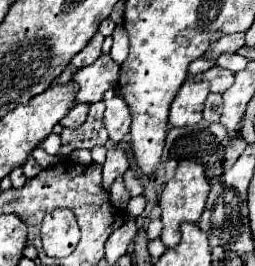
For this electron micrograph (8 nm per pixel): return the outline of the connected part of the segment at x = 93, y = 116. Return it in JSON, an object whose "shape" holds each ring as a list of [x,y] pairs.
{"shape":[[[102,101],[92,103],[84,125],[76,129],[62,129],[60,133],[62,145],[68,145],[72,149],[92,149],[96,145],[106,145],[108,133],[102,125],[102,113],[104,113],[104,103]]]}

